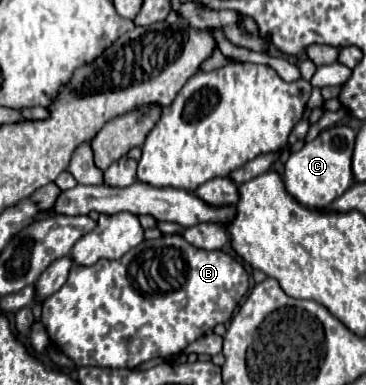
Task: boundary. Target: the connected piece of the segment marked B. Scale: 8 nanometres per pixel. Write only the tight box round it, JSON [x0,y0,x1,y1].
[41,235,249,369]

